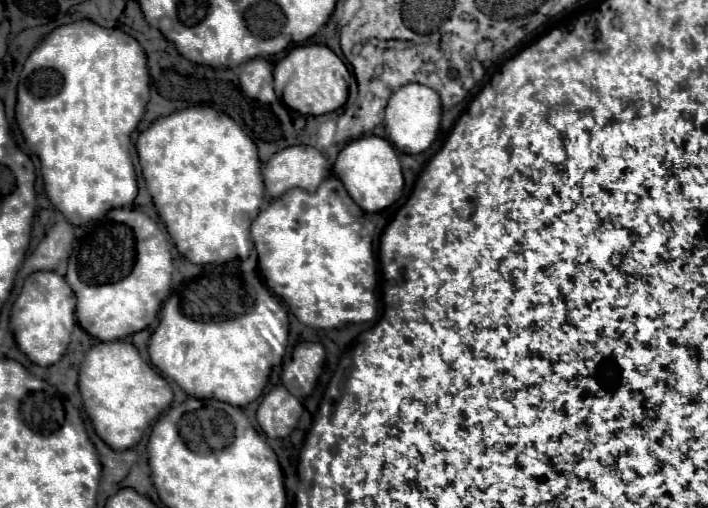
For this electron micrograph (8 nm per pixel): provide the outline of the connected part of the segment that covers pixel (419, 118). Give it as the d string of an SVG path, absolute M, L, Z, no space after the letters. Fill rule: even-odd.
M407 84L391 94L389 104L385 108L385 128L393 146L405 154L425 152L439 130L441 120L441 100L435 90L423 84Z

